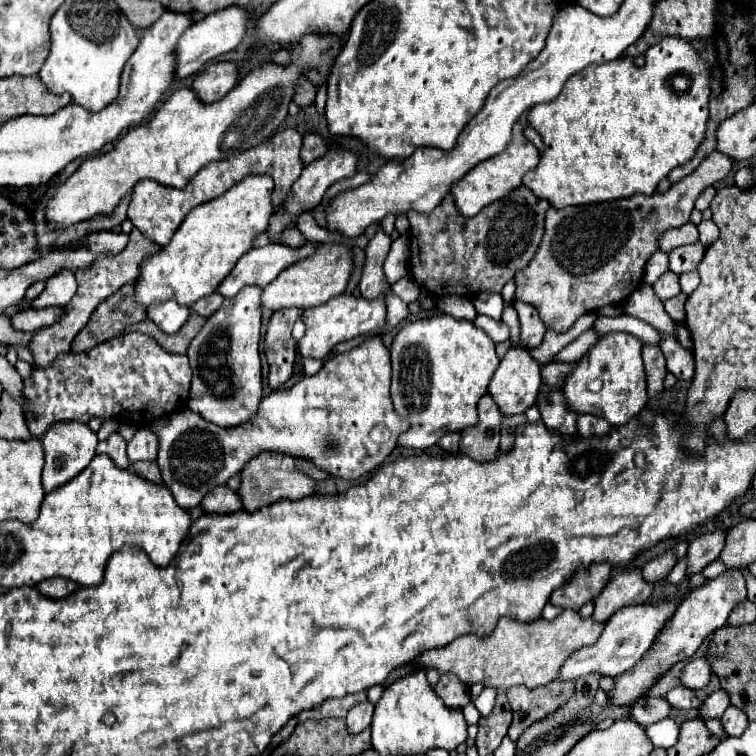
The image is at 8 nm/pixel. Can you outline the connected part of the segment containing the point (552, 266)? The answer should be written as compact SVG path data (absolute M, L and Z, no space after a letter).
M711 152L693 174L675 182L665 194L657 192L653 196L631 196L623 200L563 210L549 208L545 214L545 234L539 244L539 250L535 252L535 258L529 262L529 266L517 272L517 300L535 306L545 326L557 332L569 330L581 314L595 312L603 306L619 304L643 282L645 264L659 250L657 238L669 228L687 224L699 194L707 186L713 186L715 182L723 180L729 174L731 166L731 158L725 158L725 154L719 152Z

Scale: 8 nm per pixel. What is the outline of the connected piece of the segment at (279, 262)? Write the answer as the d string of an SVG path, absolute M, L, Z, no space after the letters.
M267 244L251 248L247 254L243 254L243 258L239 258L229 276L219 284L217 292L225 298L233 298L243 286L265 288L279 276L283 268L299 262L305 256L311 256L317 246L319 244L307 244L299 250L293 250L285 244Z

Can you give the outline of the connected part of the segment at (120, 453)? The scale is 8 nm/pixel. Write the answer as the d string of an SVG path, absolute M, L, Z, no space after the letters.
M115 432L105 442L99 442L97 454L107 454L119 468L127 470L127 468L131 468L131 462L129 462L129 458L125 454L125 446L127 446L127 442Z

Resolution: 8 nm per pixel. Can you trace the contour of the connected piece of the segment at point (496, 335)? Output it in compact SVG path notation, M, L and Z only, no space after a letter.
M475 316L473 320L475 326L479 326L487 336L493 338L493 342L503 342L503 340L509 340L509 330L507 330L507 324L501 322L501 320L493 320L489 316Z

